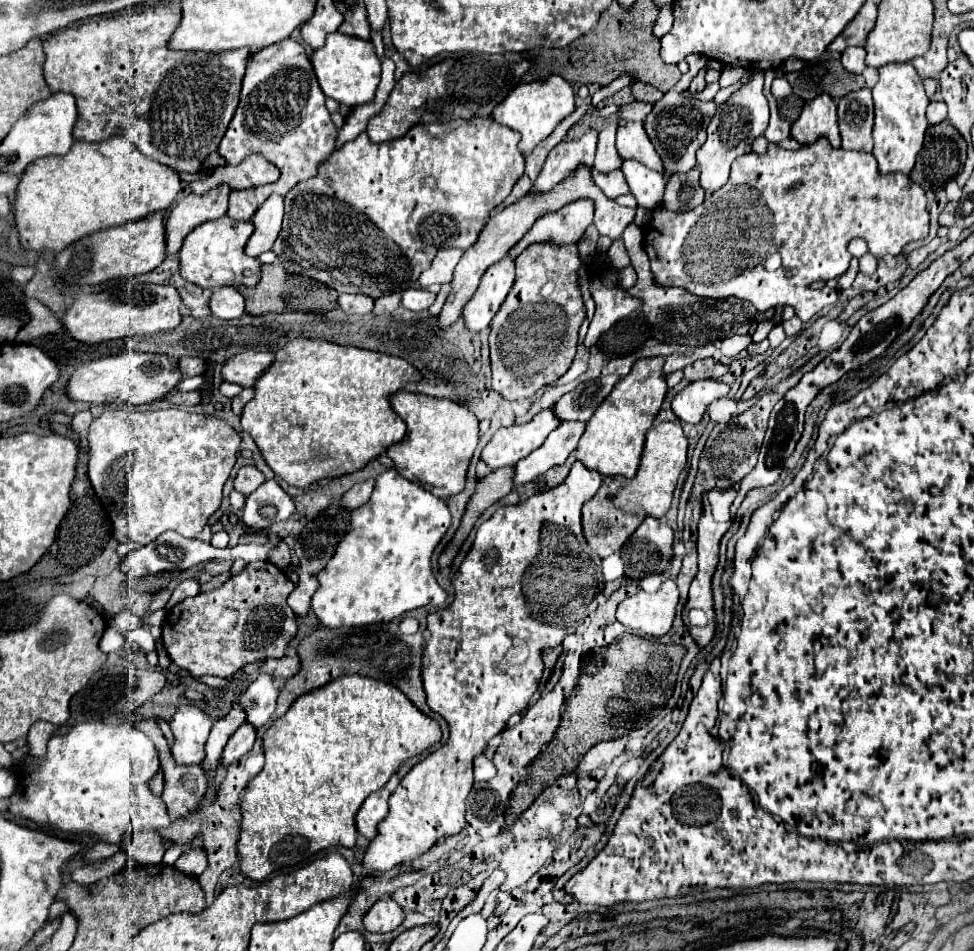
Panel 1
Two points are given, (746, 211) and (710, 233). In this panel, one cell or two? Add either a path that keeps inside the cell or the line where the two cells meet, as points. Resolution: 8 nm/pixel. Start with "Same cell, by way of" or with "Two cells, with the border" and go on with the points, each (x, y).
Same cell, by way of (711, 233)

